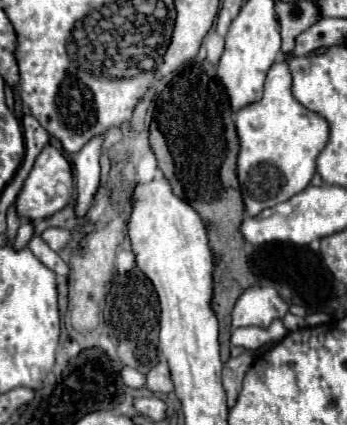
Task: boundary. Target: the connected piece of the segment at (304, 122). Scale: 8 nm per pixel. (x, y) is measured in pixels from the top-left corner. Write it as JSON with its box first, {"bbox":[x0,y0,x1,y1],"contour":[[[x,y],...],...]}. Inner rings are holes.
{"bbox":[235,62,329,216],"contour":[[[275,62],[267,72],[263,98],[235,114],[237,134],[241,138],[237,174],[249,216],[305,190],[317,172],[317,154],[321,154],[321,146],[325,146],[325,138],[329,138],[329,122],[305,110],[305,106],[293,98],[291,84],[293,78],[287,62]]]}

